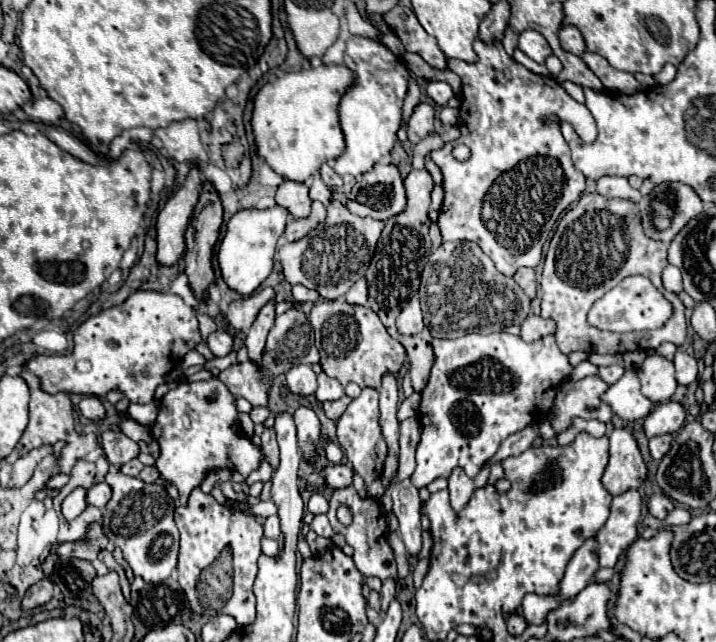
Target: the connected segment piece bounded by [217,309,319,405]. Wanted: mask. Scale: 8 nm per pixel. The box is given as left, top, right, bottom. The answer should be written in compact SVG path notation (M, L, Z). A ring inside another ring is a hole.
M289 309L283 315L277 315L275 325L269 331L261 363L251 363L251 361L235 363L235 365L227 367L225 371L221 371L217 375L217 379L221 383L225 383L225 387L235 397L243 397L251 405L267 405L271 381L277 375L289 371L295 365L301 365L301 363L311 365L311 363L317 363L317 361L319 361L319 353L317 353L317 347L315 347L315 341L313 341L313 329L311 329L311 325L307 321L307 315L303 311L299 311L299 309Z

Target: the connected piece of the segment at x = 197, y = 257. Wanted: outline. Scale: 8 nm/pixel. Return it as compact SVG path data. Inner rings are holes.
M209 181L203 183L203 191L199 195L199 203L193 211L193 217L189 221L189 227L187 227L187 251L185 251L185 273L189 275L189 285L193 289L193 293L201 295L209 283L213 281L213 263L211 263L211 257L213 257L213 247L219 239L219 227L223 223L223 207L221 207L221 201L219 201L219 195L217 191L213 189L213 185Z

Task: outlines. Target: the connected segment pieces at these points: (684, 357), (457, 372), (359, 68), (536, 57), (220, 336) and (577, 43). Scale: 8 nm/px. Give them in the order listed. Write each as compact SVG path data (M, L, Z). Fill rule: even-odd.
M677 351L675 353L675 369L677 369L677 383L679 385L691 385L697 381L697 361L695 357L691 357L689 353L685 351Z
M469 333L459 339L433 339L435 365L427 387L421 391L421 441L417 447L417 469L411 475L411 483L421 489L437 477L449 477L453 467L461 467L469 477L475 477L481 465L491 459L501 441L523 427L535 423L539 415L547 415L553 407L557 389L573 373L569 357L559 351L555 337L547 335L539 341L525 343L517 335L509 333Z
M351 37L345 49L345 65L355 71L355 85L343 95L339 105L341 129L345 135L345 151L335 161L335 171L339 175L363 175L385 155L397 141L397 129L403 113L403 99L407 95L409 71L401 57L387 51L381 43L369 41L365 37Z
M527 29L519 35L519 49L537 63L545 63L545 59L551 55L551 47L545 37L533 29Z
M215 331L207 337L207 345L215 357L225 357L233 349L233 337L225 331Z
M567 25L567 27L563 27L559 31L559 43L561 43L561 49L563 51L569 51L569 53L573 53L577 57L581 57L583 51L585 51L581 33L575 27L571 27L571 25Z

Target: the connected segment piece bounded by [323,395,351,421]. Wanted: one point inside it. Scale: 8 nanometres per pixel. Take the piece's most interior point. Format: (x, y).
(333, 409)

